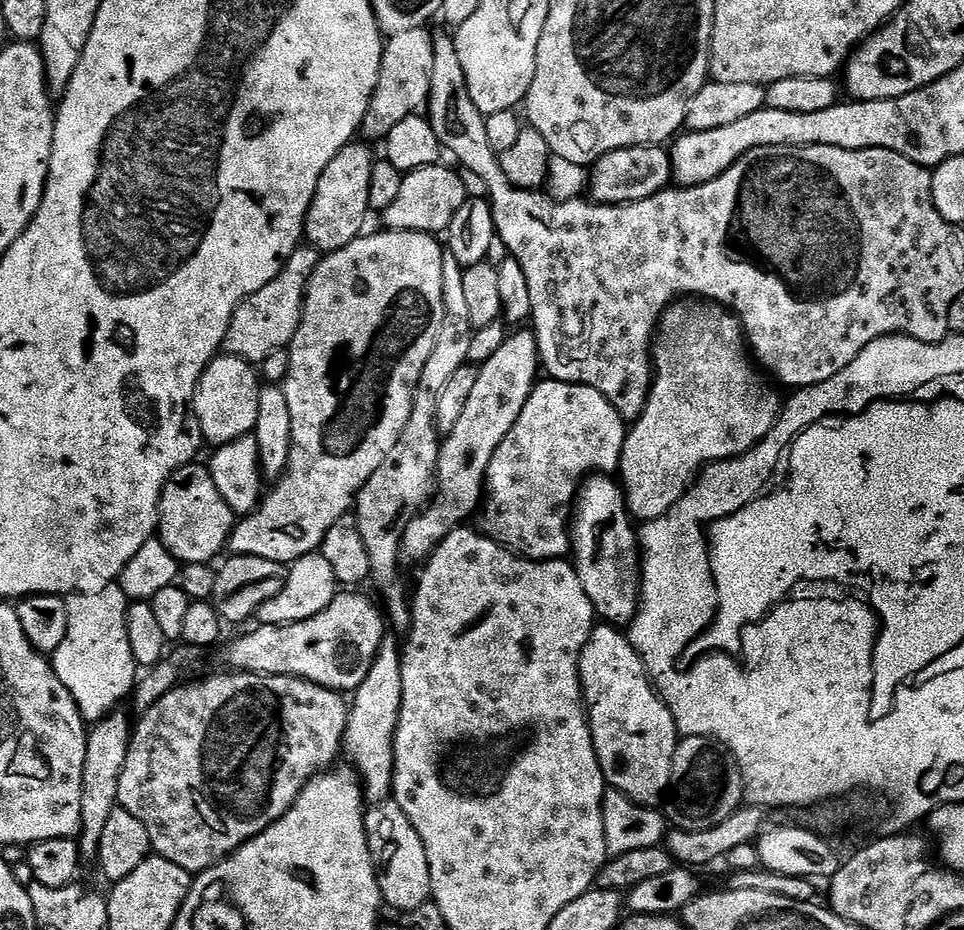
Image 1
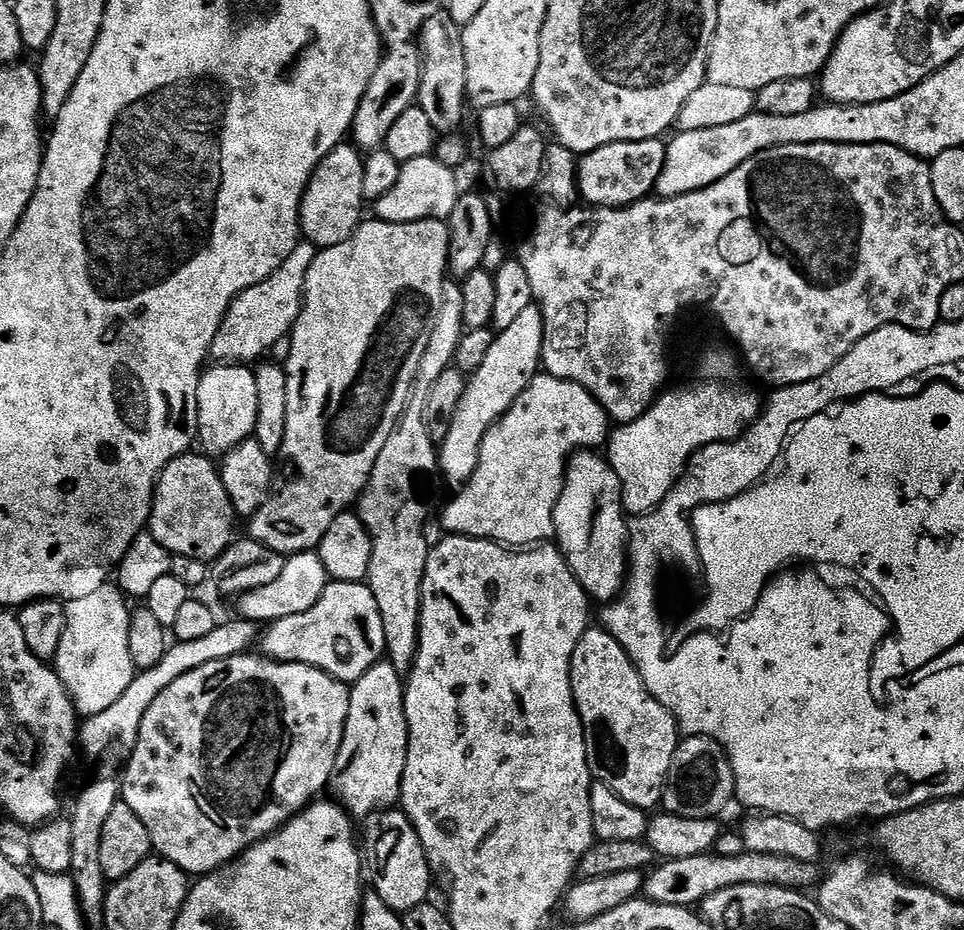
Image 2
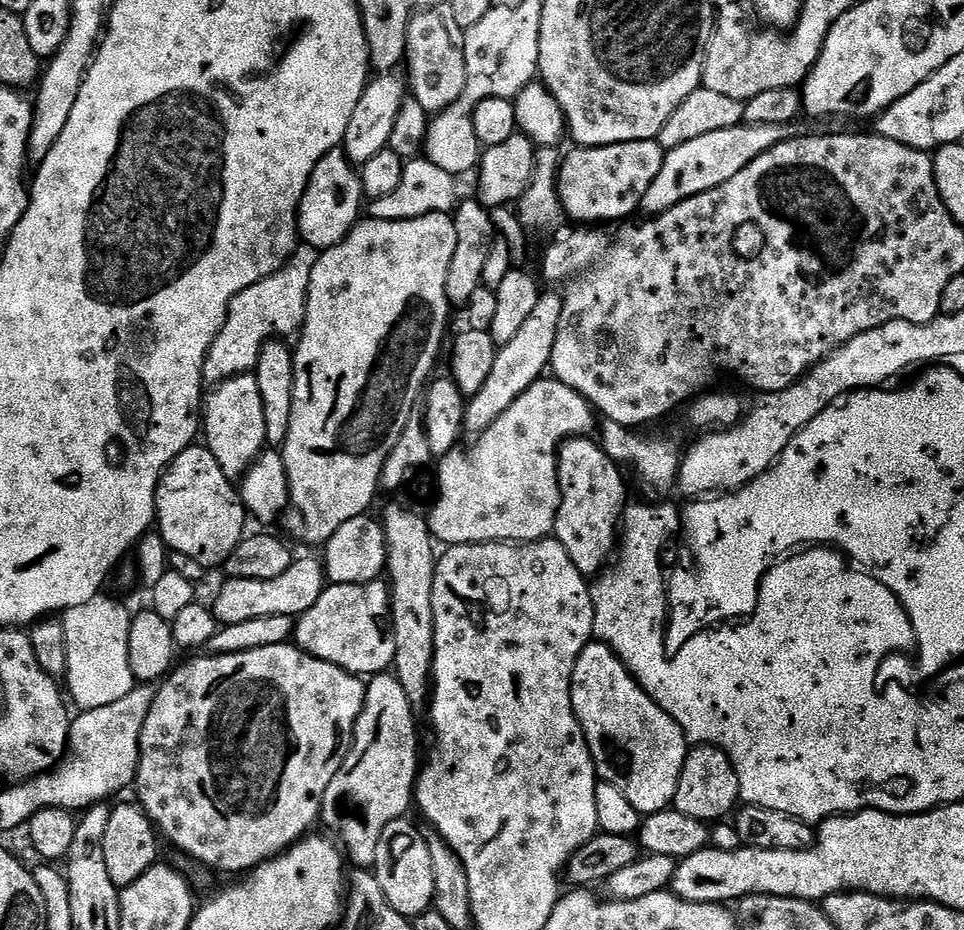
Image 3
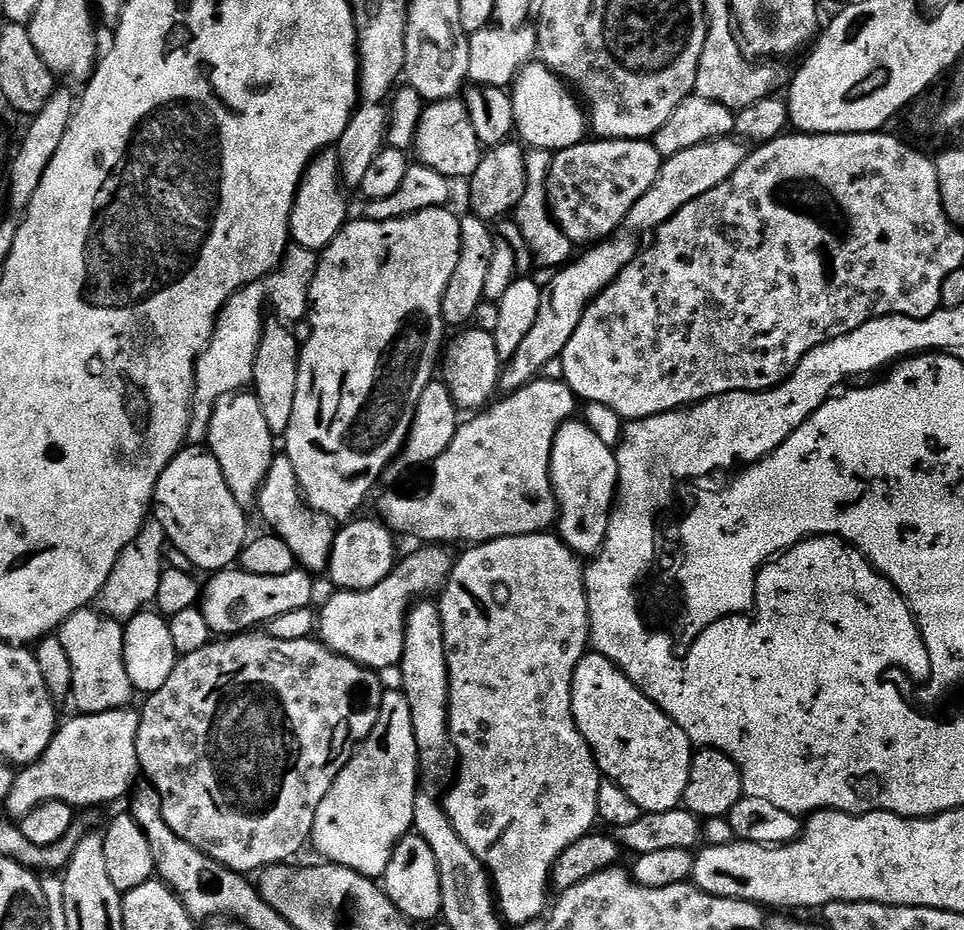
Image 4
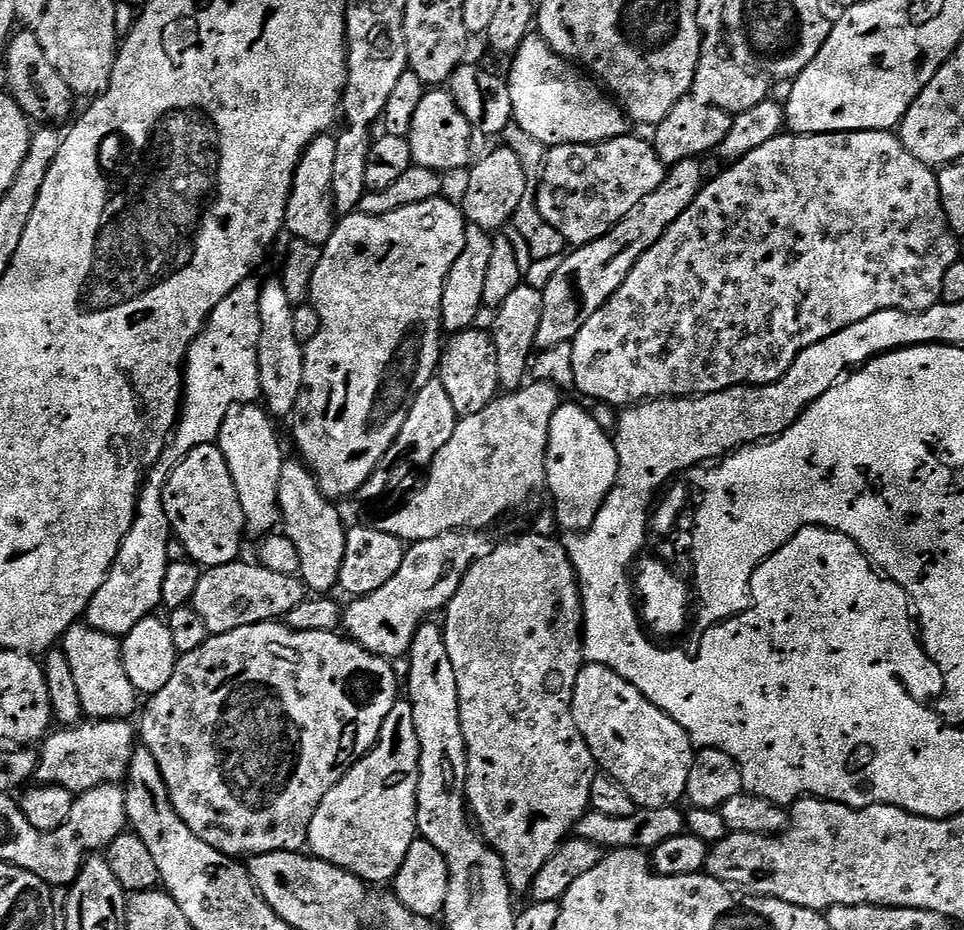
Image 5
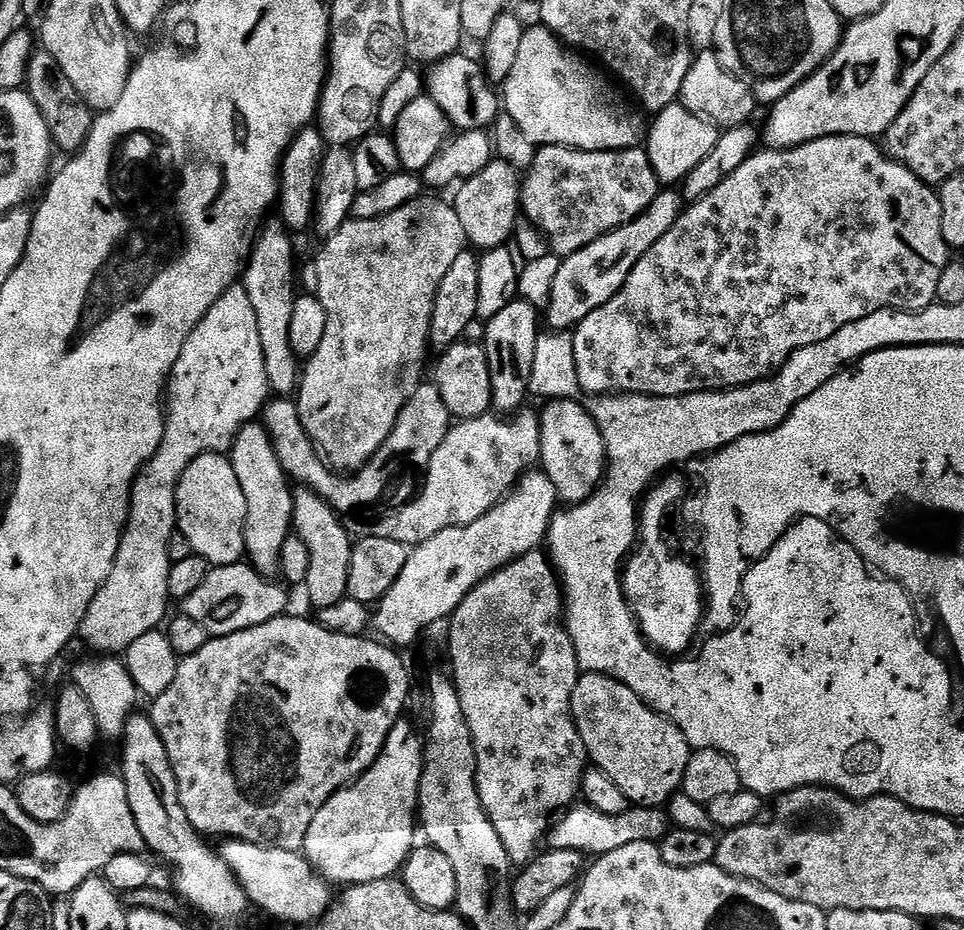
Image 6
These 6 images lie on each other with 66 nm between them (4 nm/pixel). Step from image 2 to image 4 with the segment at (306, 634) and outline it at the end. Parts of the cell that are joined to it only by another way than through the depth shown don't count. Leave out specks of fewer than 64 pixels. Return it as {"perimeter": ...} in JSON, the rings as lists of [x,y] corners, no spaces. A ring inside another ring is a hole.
{"perimeter":[[[420,546],[405,560],[403,557],[378,586],[370,586],[370,590],[361,592],[333,591],[324,609],[318,612],[319,639],[330,651],[350,658],[364,668],[395,669],[402,658],[408,611],[421,598],[439,593],[452,573],[454,556],[448,552],[451,551],[444,546]]]}

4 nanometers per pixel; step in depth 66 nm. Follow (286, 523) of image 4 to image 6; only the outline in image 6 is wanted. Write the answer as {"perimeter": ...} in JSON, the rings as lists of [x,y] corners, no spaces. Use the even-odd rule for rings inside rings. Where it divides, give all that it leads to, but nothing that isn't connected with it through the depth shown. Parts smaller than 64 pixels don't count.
{"perimeter":[[[303,486],[295,489],[292,497],[292,527],[310,554],[310,570],[306,570],[302,588],[303,591],[308,591],[308,600],[316,610],[334,606],[334,602],[342,602],[348,595],[354,540],[353,537],[348,537],[340,520],[343,519],[317,492],[311,492]]]}

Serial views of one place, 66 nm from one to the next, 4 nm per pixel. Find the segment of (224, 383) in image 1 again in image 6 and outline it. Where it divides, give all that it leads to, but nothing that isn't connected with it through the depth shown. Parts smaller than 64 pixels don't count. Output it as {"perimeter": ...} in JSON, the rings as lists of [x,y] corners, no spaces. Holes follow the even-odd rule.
{"perimeter":[[[253,422],[245,426],[236,435],[236,441],[230,449],[230,459],[234,466],[234,475],[242,486],[242,495],[246,497],[246,526],[244,527],[244,550],[247,559],[257,572],[269,578],[281,571],[284,547],[289,536],[293,535],[292,497],[293,487],[288,475],[278,462],[268,431],[263,423]]]}

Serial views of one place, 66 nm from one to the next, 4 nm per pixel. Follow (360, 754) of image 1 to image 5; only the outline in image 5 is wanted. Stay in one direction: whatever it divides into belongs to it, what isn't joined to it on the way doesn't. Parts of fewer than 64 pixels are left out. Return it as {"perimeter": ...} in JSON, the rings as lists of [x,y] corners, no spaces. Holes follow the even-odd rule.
{"perimeter":[[[397,699],[394,710],[390,710],[390,714],[386,714],[386,722],[382,722],[382,730],[380,738],[376,744],[368,751],[363,758],[358,761],[348,773],[340,779],[338,786],[334,786],[334,790],[330,790],[330,794],[326,794],[326,798],[322,798],[322,802],[318,806],[318,810],[314,814],[314,822],[310,822],[310,830],[308,831],[307,847],[310,849],[311,855],[317,860],[325,860],[334,866],[338,866],[344,872],[352,872],[359,880],[367,882],[369,885],[384,884],[395,881],[398,870],[402,866],[402,862],[406,858],[406,850],[410,850],[412,841],[417,839],[416,831],[416,795],[418,794],[418,770],[420,769],[420,747],[418,746],[418,734],[414,730],[414,714],[412,713],[412,705],[407,699]]]}

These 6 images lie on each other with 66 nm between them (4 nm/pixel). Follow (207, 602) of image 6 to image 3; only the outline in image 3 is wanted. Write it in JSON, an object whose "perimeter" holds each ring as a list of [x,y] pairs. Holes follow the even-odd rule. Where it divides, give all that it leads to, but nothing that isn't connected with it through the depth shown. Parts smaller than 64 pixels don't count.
{"perimeter":[[[293,559],[286,574],[278,574],[278,578],[269,580],[228,578],[225,581],[216,596],[216,604],[214,603],[216,619],[221,625],[250,622],[250,618],[266,618],[270,614],[299,618],[306,610],[310,610],[310,606],[314,606],[314,602],[318,602],[326,587],[324,566],[319,559]]]}

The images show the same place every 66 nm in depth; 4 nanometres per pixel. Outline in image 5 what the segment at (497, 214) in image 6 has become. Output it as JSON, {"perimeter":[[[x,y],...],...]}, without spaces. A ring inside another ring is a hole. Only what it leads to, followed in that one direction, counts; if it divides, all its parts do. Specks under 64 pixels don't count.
{"perimeter":[[[498,146],[493,152],[486,153],[480,161],[476,160],[468,174],[468,189],[464,192],[464,200],[462,199],[465,221],[489,234],[507,229],[523,195],[530,191],[525,171],[518,163],[516,154],[508,147]]]}

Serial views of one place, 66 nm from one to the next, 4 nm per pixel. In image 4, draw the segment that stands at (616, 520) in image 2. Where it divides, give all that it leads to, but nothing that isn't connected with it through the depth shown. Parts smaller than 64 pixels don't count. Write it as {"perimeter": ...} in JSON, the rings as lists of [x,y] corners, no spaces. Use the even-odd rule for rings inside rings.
{"perimeter":[[[570,419],[560,427],[554,438],[550,474],[552,488],[556,492],[560,539],[577,556],[595,557],[606,542],[612,506],[616,502],[616,489],[620,486],[614,449],[606,446],[606,442],[602,442],[602,438],[598,438],[598,434],[594,434],[594,430],[590,430],[583,419]]]}

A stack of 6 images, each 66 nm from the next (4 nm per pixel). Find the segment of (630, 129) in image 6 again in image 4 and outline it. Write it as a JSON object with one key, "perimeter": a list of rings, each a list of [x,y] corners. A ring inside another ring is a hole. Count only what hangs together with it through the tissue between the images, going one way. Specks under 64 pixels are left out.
{"perimeter":[[[529,62],[516,77],[510,95],[514,106],[515,131],[518,136],[520,132],[519,139],[529,149],[544,148],[555,154],[563,148],[584,143],[590,125],[581,101],[574,95],[573,89],[543,62]]]}

